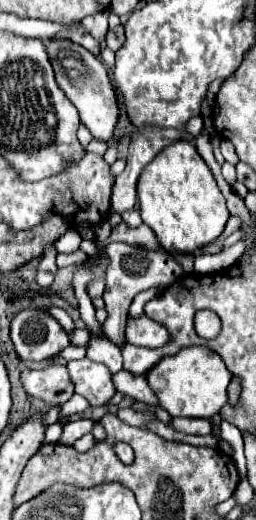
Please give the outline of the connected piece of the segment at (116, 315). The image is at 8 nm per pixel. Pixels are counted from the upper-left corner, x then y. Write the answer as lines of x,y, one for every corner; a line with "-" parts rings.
109,243
105,247
107,257
111,259
107,267
107,277
105,277
105,309
107,309
107,321
103,323
105,337
115,343
117,347
123,347
127,343
125,339
125,321
129,313
129,305
133,297
149,287
167,287
175,283
179,277
185,275
185,271
163,251
145,251
139,247
131,247
127,243

